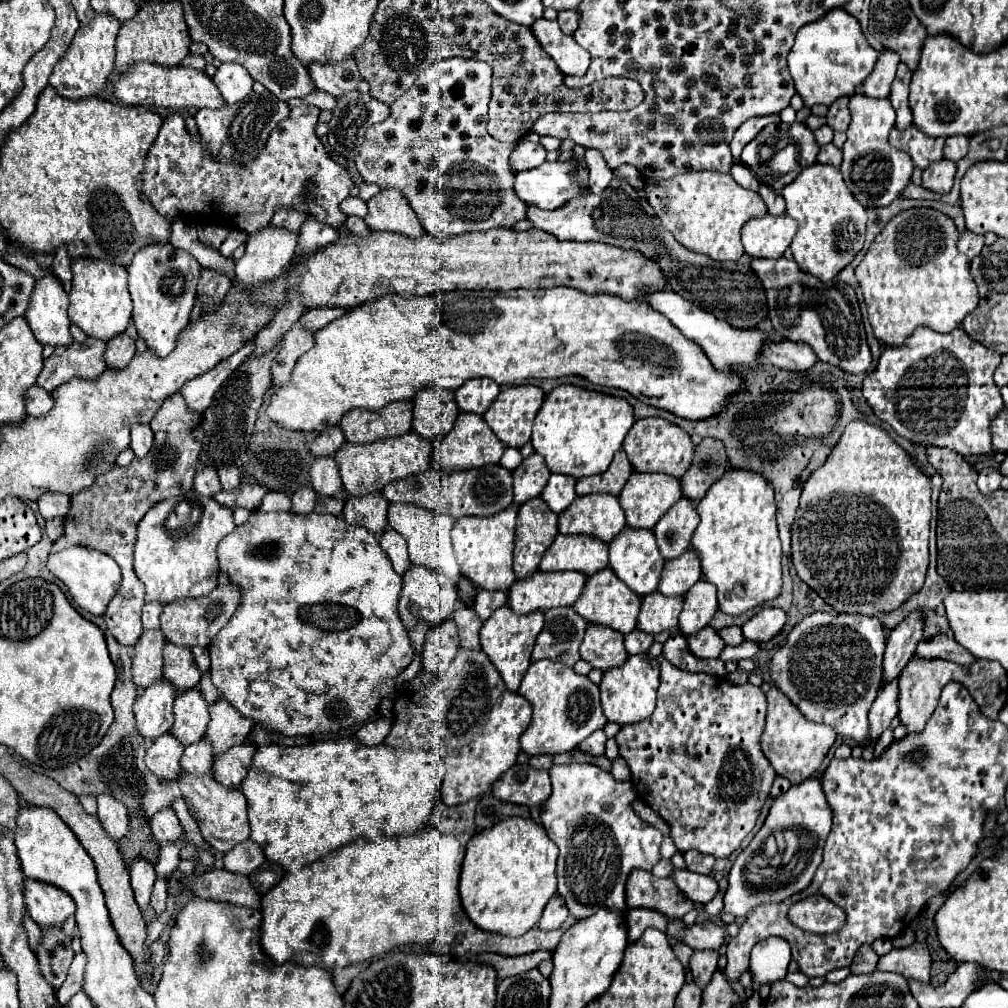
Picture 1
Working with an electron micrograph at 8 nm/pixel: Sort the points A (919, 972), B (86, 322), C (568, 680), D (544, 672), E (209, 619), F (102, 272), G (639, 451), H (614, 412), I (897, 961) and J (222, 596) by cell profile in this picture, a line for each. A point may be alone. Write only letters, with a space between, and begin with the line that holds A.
A I
B F
C D
E J
G
H

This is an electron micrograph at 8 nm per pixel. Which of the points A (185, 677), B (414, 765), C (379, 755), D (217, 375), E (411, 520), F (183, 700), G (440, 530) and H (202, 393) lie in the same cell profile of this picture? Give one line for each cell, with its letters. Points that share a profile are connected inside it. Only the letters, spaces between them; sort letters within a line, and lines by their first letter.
A
B C
D H
E G
F

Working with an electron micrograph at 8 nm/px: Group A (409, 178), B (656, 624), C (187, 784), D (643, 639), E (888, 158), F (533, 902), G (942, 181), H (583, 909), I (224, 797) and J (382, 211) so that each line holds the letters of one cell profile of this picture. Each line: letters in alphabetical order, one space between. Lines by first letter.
A
B
C I
D
E
F
G
H
J

